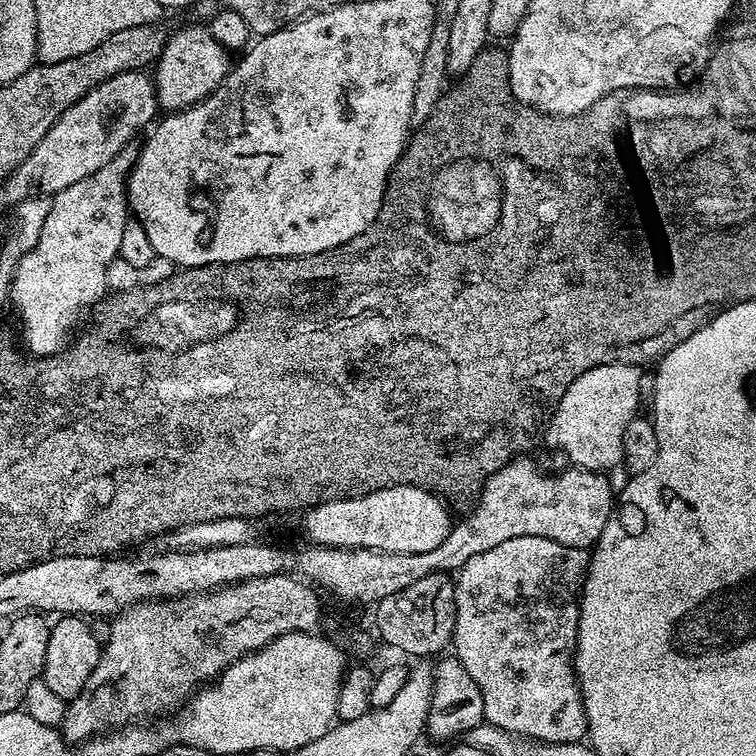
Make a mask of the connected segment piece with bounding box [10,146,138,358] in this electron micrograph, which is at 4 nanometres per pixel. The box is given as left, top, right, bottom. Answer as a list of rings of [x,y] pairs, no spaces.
[[[135,147],[123,148],[115,158],[102,170],[90,174],[90,178],[82,178],[82,182],[74,182],[74,186],[66,186],[66,190],[55,193],[51,197],[52,205],[42,226],[41,236],[37,244],[18,262],[16,273],[12,276],[11,299],[28,300],[28,321],[24,324],[24,342],[35,357],[47,358],[55,355],[65,347],[72,336],[67,323],[51,320],[52,311],[60,308],[62,317],[67,321],[76,320],[76,315],[85,305],[91,305],[104,299],[108,288],[108,263],[119,257],[122,244],[122,230],[130,222],[128,207],[129,173],[136,165],[138,155]]]

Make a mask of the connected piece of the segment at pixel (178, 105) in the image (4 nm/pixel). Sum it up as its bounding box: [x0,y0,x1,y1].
[153,26,232,114]

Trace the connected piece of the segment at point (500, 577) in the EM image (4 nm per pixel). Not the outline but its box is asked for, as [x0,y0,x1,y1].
[451,536,589,744]

